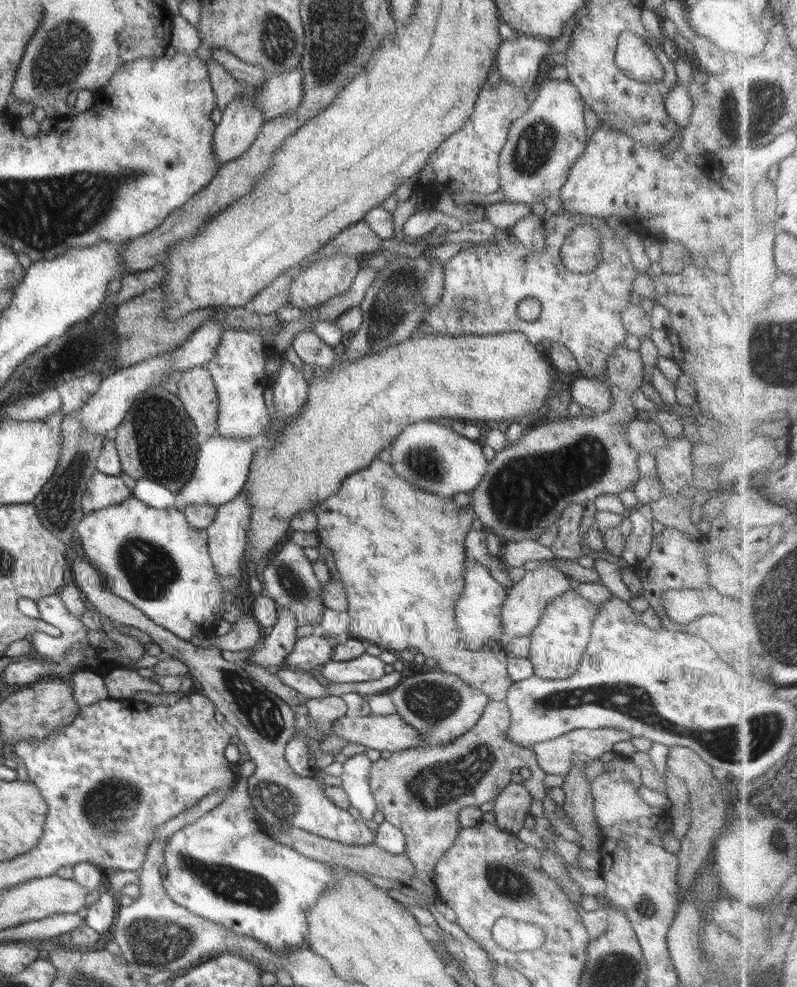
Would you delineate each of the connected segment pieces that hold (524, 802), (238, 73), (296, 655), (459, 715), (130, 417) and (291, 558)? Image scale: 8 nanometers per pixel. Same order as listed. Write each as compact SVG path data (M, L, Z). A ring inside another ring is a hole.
M510 782L494 800L492 812L498 827L506 833L517 835L524 826L526 816L529 815L528 808L532 800L532 795L524 783Z
M212 48L211 58L224 66L238 82L246 83L249 89L262 88L266 84L267 80L262 67L248 64L224 48Z
M319 632L306 638L297 639L292 652L286 656L282 668L288 671L310 672L316 666L332 659L336 640L322 637Z
M440 670L404 677L388 693L404 723L420 733L422 746L446 744L468 732L492 699L460 677Z
M153 386L136 398L121 426L111 437L116 443L122 472L134 480L153 480L176 494L195 472L200 447L198 435L178 396L170 394L163 386Z
M289 540L272 556L262 572L262 590L264 588L266 594L278 603L279 609L290 609L294 613L296 628L313 622L318 624L321 622L324 608L327 608L322 598L324 584L316 578L312 564L304 554L303 548Z

